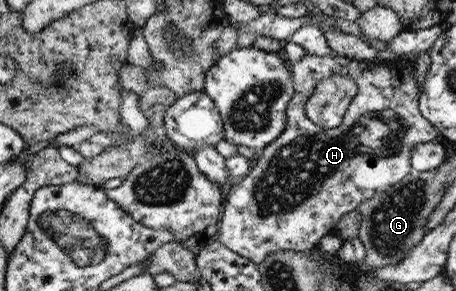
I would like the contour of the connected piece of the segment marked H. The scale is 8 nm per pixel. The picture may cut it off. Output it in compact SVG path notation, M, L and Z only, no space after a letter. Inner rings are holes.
M336 55L303 57L289 66L295 91L286 110L286 129L273 143L262 148L257 164L251 172L231 182L221 206L218 240L237 256L261 264L270 254L279 250L305 252L317 248L319 240L335 232L337 222L346 213L357 209L366 199L373 197L413 171L411 151L413 145L439 140L437 129L421 114L418 107L419 86L415 80L414 64L396 60L392 64L379 64L374 60L355 60ZM331 75L343 75L357 83L358 92L349 104L344 124L324 129L309 120L305 103L315 85Z

